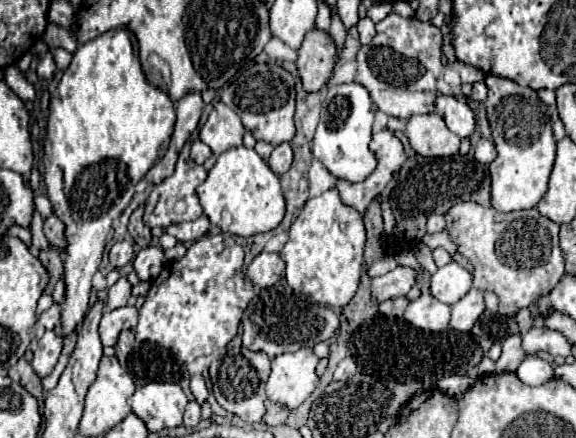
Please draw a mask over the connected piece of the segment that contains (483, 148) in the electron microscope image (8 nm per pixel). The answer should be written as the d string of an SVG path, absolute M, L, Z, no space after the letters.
M479 139L479 143L475 145L475 159L481 163L491 163L497 157L495 145L491 139Z

